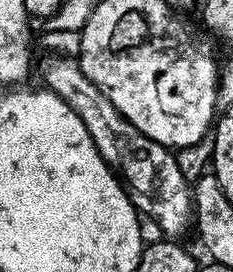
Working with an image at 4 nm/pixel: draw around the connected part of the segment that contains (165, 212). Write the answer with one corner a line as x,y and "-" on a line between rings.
56,59
60,60
54,61
44,72
44,80
48,83
45,84
47,91
61,96
70,106
70,110
74,110
74,114
78,114
78,118
82,118
82,126
86,126
86,130
90,130
90,138
94,142
94,146
98,146
98,154
102,154
102,158
118,173
124,187
128,189
128,195
132,197
132,205
135,206
137,213
144,218
149,216
164,231
161,233
165,237
184,238
180,236
186,235
188,227
192,224
192,192
194,196
194,188
178,166
177,153
173,149
164,148
158,142
146,138
146,134
142,134
142,130
138,130
138,126
126,122
126,118
122,114
118,114
118,110
114,110
114,104
94,86
94,82
90,82
90,78
86,78
86,74
82,74
79,59

